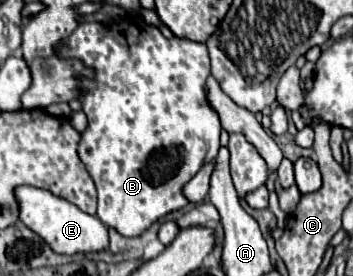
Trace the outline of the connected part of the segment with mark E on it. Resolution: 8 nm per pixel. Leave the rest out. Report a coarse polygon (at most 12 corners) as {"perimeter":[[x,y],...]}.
{"perimeter":[[20,187],[20,221],[54,253],[108,249],[96,215],[38,187]]}

